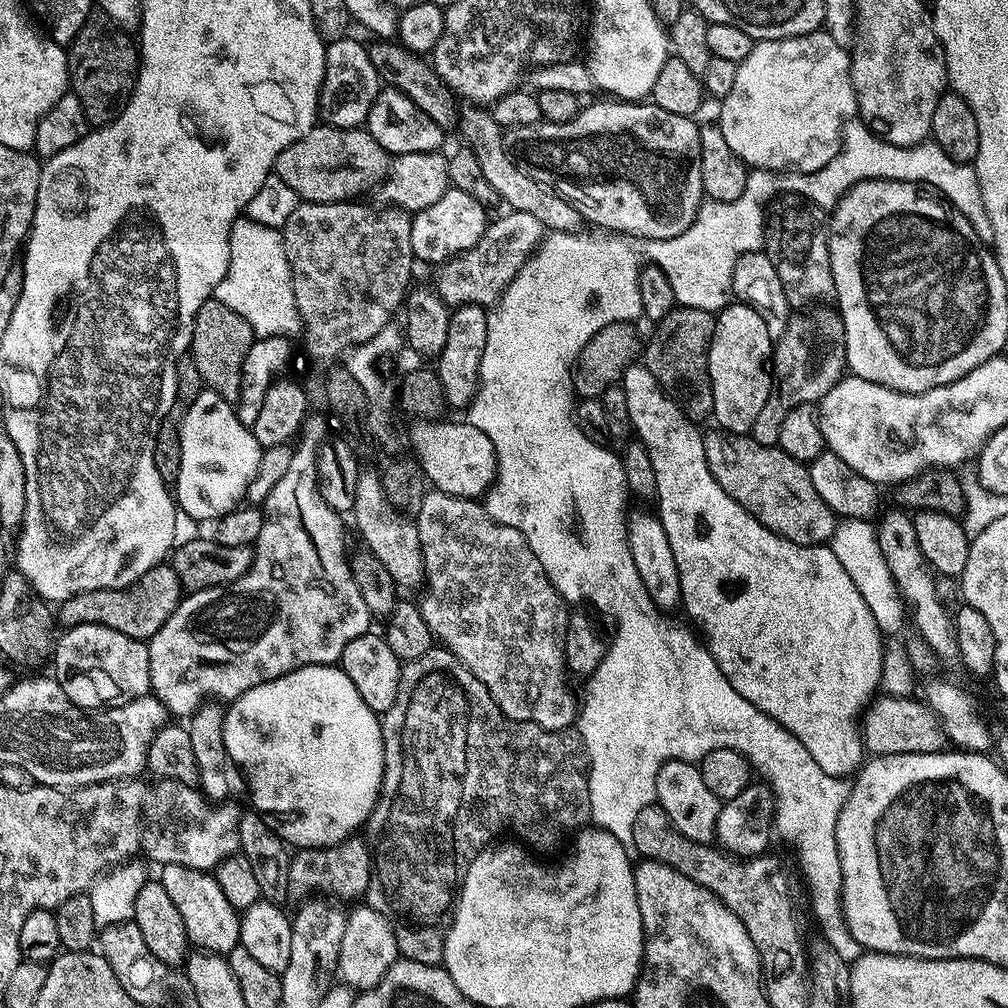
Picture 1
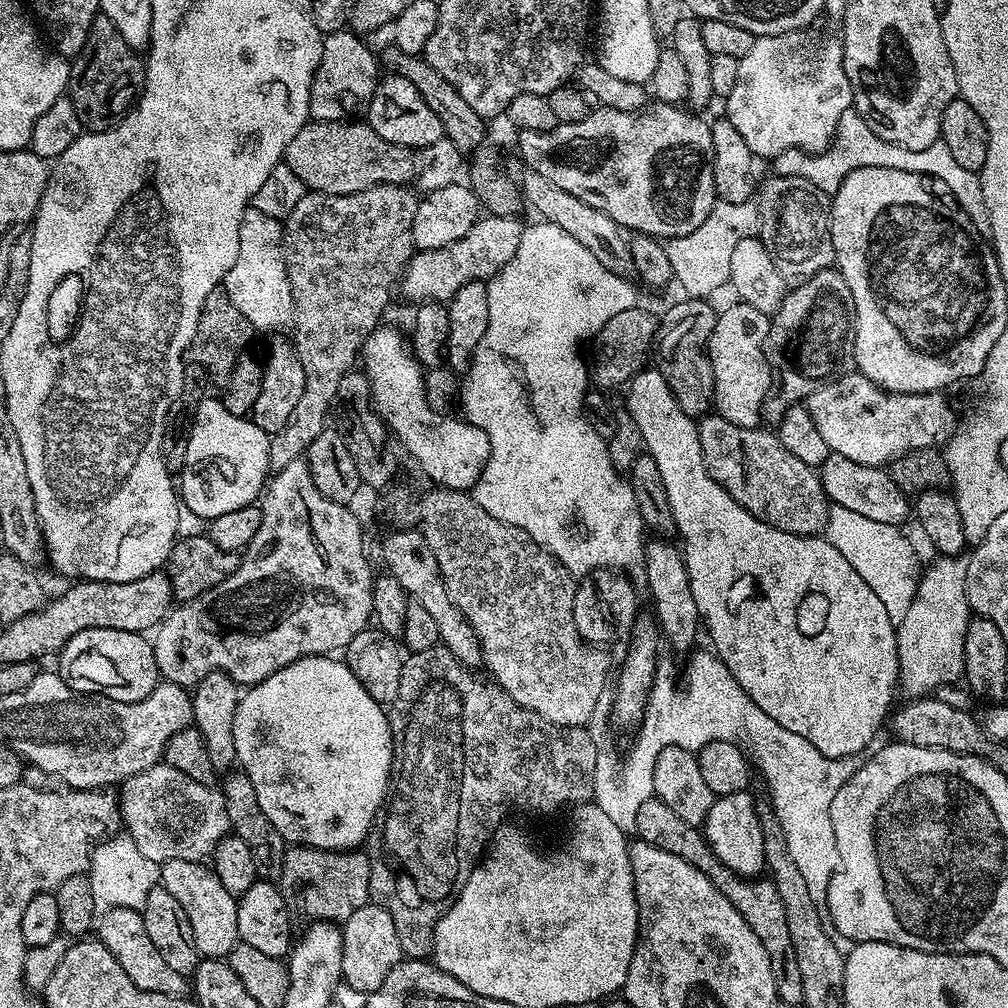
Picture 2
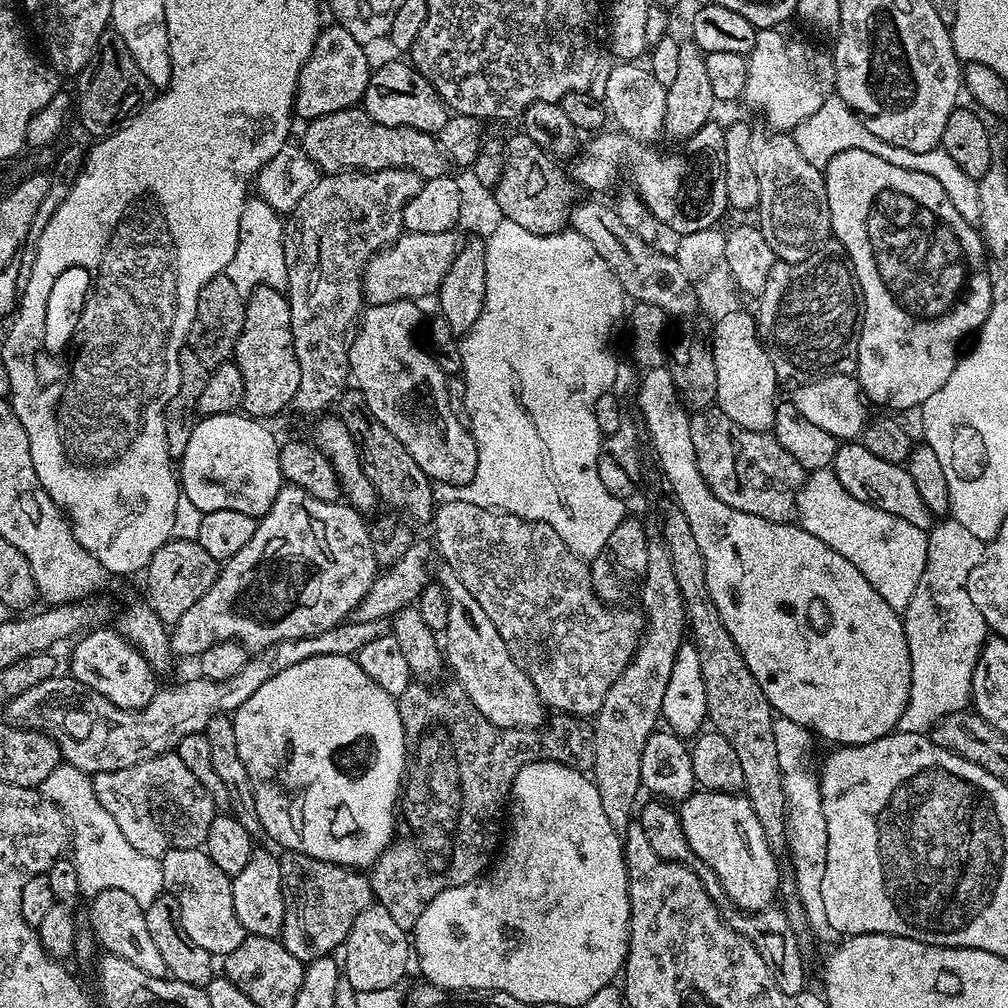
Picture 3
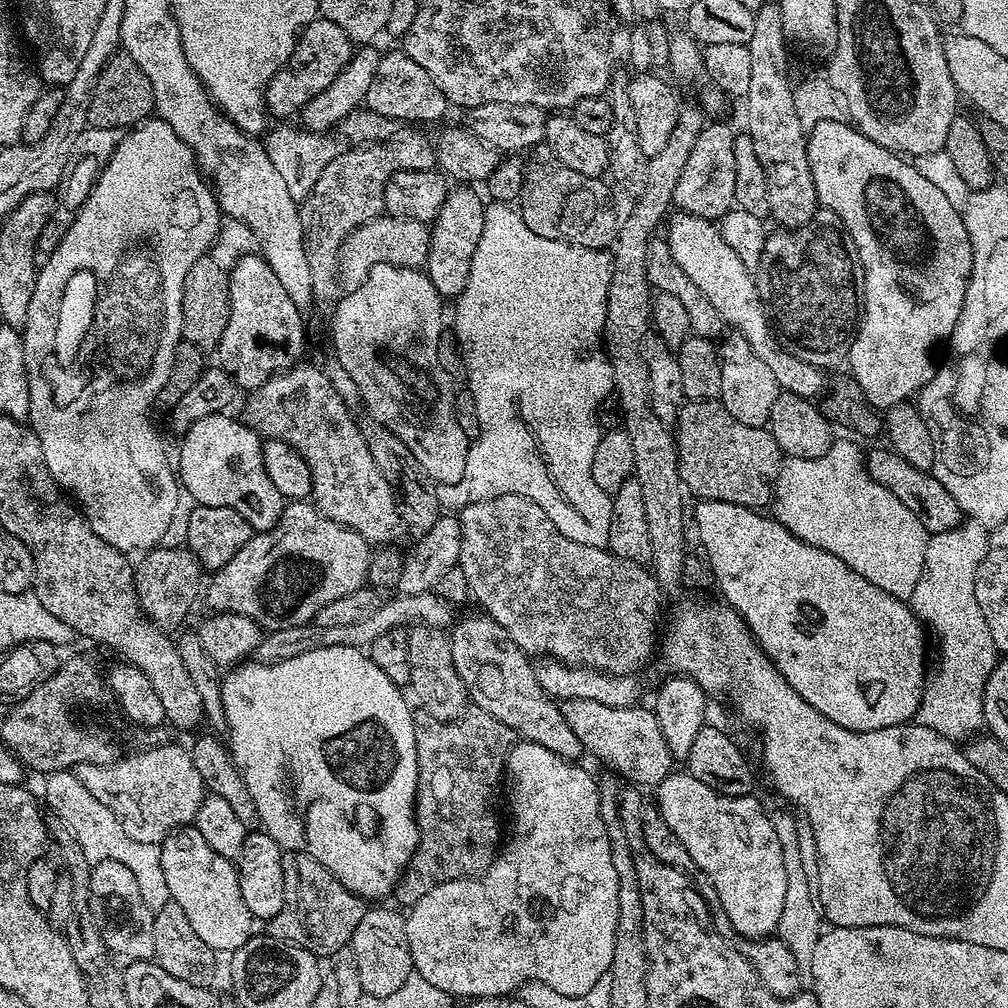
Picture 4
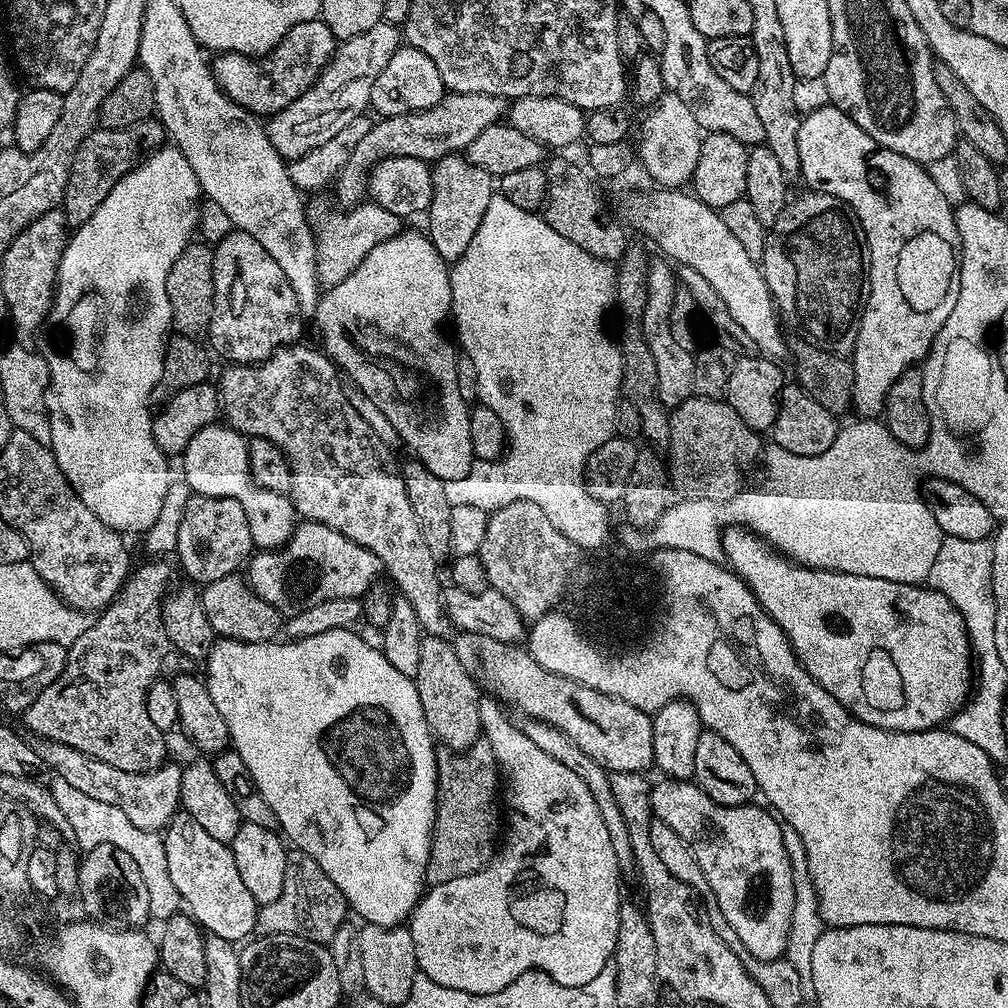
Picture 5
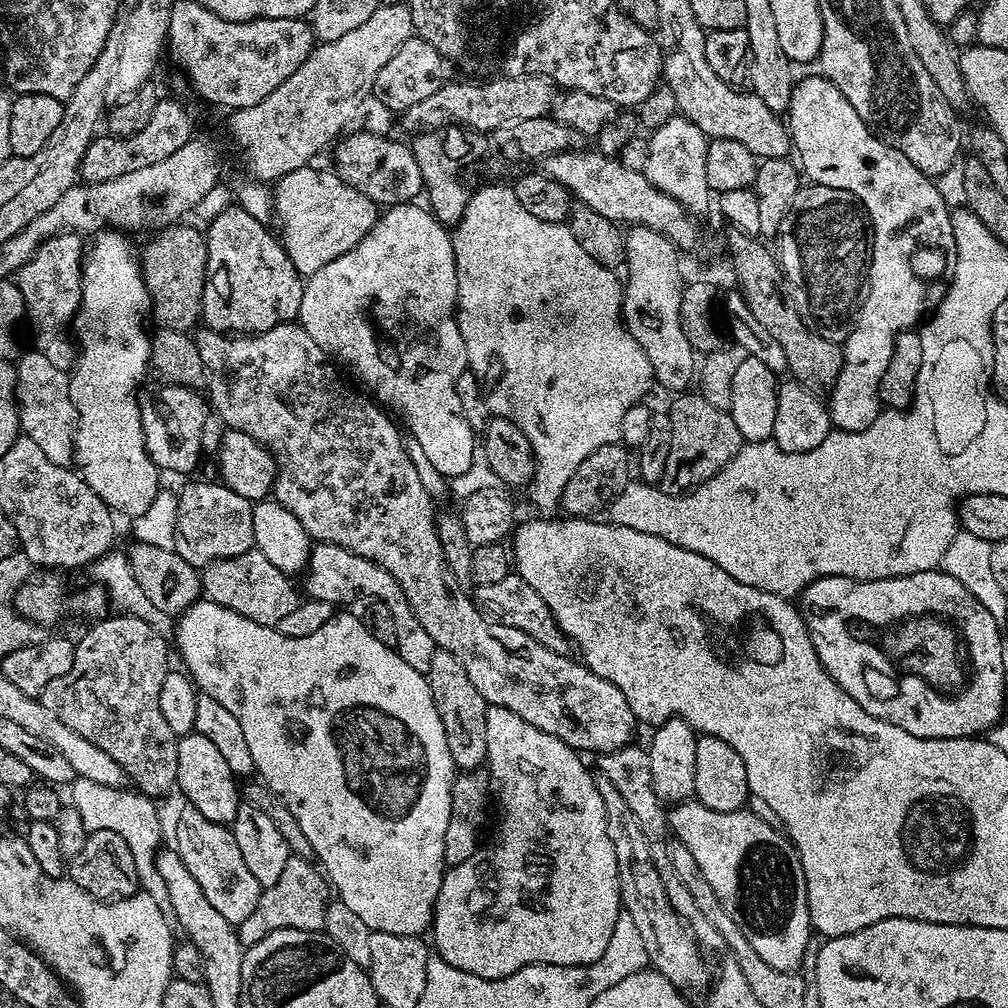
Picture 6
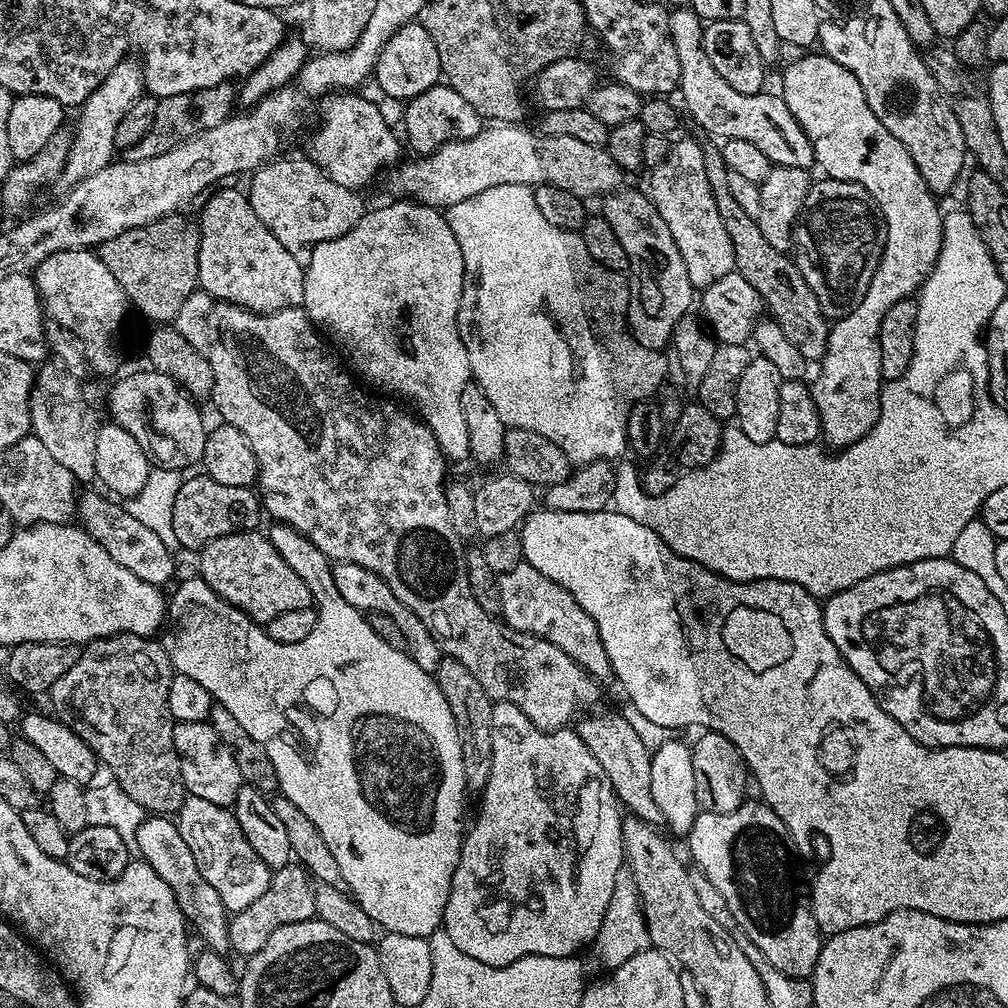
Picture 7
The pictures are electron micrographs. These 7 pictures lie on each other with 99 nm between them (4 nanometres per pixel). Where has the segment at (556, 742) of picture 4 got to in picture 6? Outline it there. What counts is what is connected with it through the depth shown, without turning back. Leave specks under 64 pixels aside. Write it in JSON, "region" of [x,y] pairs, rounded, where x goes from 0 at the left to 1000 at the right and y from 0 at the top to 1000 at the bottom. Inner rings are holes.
{"region":[[[592,767],[591,779],[593,780],[593,786],[597,789],[597,796],[601,802],[601,827],[605,827],[605,835],[609,835],[609,851],[613,851],[613,875],[615,876],[615,895],[618,904],[625,907],[625,911],[629,911],[629,920],[633,922],[633,927],[637,927],[637,936],[641,938],[641,946],[643,947],[643,955],[650,963],[659,967],[664,974],[666,974],[670,980],[676,982],[684,982],[683,980],[698,980],[701,981],[704,976],[704,968],[702,972],[702,956],[698,953],[699,945],[696,943],[695,938],[690,936],[690,930],[687,928],[684,918],[676,911],[676,909],[669,903],[669,899],[665,899],[665,895],[661,891],[661,883],[659,882],[659,876],[657,871],[653,867],[653,863],[649,859],[649,851],[645,847],[645,839],[641,835],[641,827],[637,827],[637,819],[633,819],[633,812],[629,812],[629,807],[626,806],[625,800],[618,795],[617,788],[606,778],[605,772],[601,772],[600,769]]]}

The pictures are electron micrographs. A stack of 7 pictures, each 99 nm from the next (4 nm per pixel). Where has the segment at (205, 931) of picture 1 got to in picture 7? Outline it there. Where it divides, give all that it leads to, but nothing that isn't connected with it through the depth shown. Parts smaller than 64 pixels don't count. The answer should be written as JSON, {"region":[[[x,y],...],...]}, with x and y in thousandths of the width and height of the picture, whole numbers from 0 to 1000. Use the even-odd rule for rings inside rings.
{"region":[[[184,789],[177,807],[177,816],[181,835],[188,839],[188,847],[192,847],[196,863],[200,863],[200,871],[216,883],[216,891],[220,891],[227,906],[244,903],[244,899],[253,895],[264,884],[264,879],[268,879],[271,862],[266,861],[256,847],[252,847],[252,839],[244,835],[244,827],[240,827],[240,819],[236,819],[234,807],[229,801],[212,800],[212,796]]]}

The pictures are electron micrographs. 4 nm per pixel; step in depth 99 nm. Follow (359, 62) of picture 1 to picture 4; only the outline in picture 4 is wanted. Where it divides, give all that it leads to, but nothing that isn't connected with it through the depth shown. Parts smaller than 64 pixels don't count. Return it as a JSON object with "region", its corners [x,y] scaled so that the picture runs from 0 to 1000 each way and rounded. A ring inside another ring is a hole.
{"region":[[[314,18],[307,22],[300,31],[298,39],[295,40],[288,58],[272,73],[272,77],[266,82],[264,88],[264,107],[267,112],[274,115],[293,116],[303,105],[310,100],[347,62],[351,51],[351,42],[339,30],[339,26],[334,26],[332,22],[327,22],[320,18]]]}

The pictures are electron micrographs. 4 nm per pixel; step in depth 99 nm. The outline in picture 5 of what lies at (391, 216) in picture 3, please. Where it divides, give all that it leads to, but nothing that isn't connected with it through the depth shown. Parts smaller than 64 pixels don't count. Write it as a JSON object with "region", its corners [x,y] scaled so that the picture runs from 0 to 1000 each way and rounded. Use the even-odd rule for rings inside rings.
{"region":[[[444,91],[441,93],[438,98],[436,99],[431,105],[427,105],[423,109],[415,109],[414,111],[408,111],[407,113],[395,113],[394,115],[383,115],[377,118],[374,118],[367,129],[360,134],[355,142],[355,145],[348,150],[347,157],[344,158],[343,163],[339,165],[337,171],[332,174],[331,186],[333,185],[333,198],[334,203],[337,204],[348,204],[350,202],[356,202],[362,197],[363,191],[365,189],[365,174],[368,173],[370,165],[375,161],[379,161],[383,157],[388,155],[402,155],[403,157],[411,157],[412,159],[419,159],[422,161],[432,161],[438,158],[439,155],[445,153],[455,152],[457,149],[463,148],[466,141],[470,141],[470,137],[474,137],[474,133],[478,133],[478,129],[482,129],[482,125],[493,122],[501,114],[502,111],[502,100],[499,95],[487,95],[486,93],[458,93],[457,91]]]}

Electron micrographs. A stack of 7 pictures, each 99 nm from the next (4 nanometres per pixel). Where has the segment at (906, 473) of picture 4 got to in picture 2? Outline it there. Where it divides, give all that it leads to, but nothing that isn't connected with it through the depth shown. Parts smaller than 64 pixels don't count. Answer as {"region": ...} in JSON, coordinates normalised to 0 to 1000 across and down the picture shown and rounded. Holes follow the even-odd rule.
{"region":[[[822,448],[819,458],[813,465],[813,477],[817,489],[825,500],[835,502],[839,506],[847,506],[847,510],[856,510],[863,518],[879,518],[890,522],[903,512],[902,493],[890,482],[884,471],[877,464],[868,464],[858,460],[843,458],[843,454],[835,454],[835,450]]]}

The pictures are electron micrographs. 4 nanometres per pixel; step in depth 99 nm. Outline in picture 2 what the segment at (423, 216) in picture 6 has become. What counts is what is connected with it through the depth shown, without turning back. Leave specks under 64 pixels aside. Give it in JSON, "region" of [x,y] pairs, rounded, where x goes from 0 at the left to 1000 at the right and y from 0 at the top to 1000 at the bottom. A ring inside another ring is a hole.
{"region":[[[372,325],[359,346],[359,368],[369,384],[371,408],[396,439],[413,455],[413,460],[426,472],[430,481],[449,484],[451,488],[466,486],[474,478],[486,454],[486,435],[459,415],[439,413],[425,398],[421,384],[422,366],[409,352],[403,333],[393,325]]]}

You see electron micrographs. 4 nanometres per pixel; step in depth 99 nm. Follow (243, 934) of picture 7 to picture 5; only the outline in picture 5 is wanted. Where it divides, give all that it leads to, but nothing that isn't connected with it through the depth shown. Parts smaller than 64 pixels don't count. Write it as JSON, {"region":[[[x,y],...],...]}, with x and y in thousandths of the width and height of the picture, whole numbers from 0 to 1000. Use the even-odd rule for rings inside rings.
{"region":[[[294,843],[289,846],[284,859],[284,872],[280,874],[280,887],[272,895],[261,898],[254,907],[254,929],[288,927],[304,931],[308,935],[325,938],[335,921],[346,912],[345,892],[323,871],[323,863],[304,846]]]}

